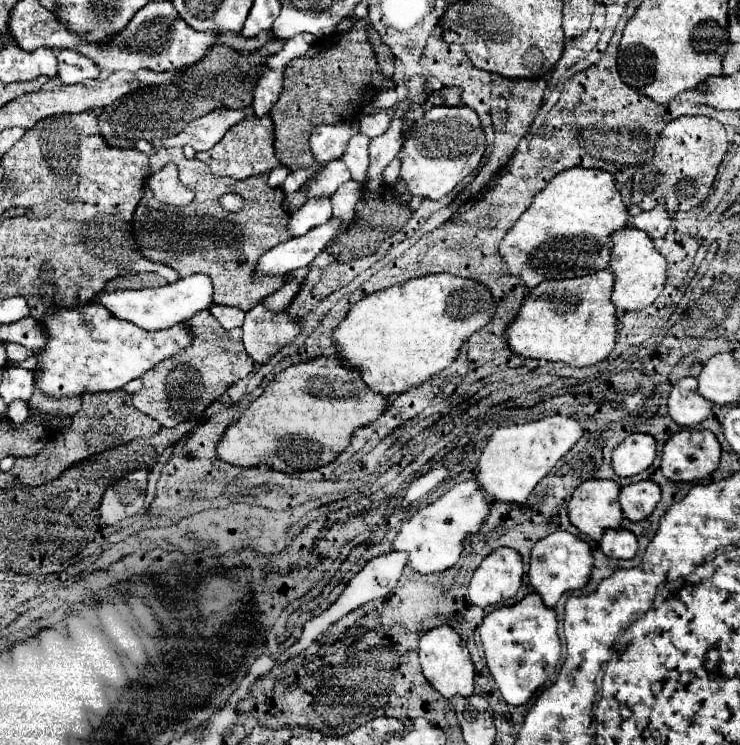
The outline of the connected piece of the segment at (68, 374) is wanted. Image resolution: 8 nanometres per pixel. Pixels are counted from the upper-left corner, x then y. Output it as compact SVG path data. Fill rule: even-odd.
M94 303L80 309L58 309L48 313L44 319L44 333L48 341L44 351L38 353L40 375L36 385L52 397L116 391L192 343L190 329L182 323L176 325L176 329L148 333L128 321L116 321L102 305Z

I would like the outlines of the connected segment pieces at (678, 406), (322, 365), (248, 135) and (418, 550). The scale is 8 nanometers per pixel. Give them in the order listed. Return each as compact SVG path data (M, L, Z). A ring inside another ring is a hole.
M694 377L680 379L668 397L670 417L682 427L694 427L712 415L712 403L698 393Z
M316 357L312 361L292 365L278 373L264 389L264 393L248 407L248 411L226 431L224 439L218 445L218 451L222 459L240 467L268 465L282 473L320 469L348 449L356 429L370 425L382 413L386 413L386 409L388 397L374 393L362 381L360 373L346 367L340 357Z
M246 117L236 123L228 133L222 137L218 145L204 153L196 153L196 159L206 163L214 175L224 175L232 179L248 179L258 173L272 171L280 161L274 153L274 123L270 117Z
M462 481L454 485L438 501L420 509L410 521L406 521L394 539L396 551L406 551L410 555L408 565L418 573L438 573L450 569L466 547L466 541L474 537L484 525L490 511L490 503L484 499L480 485L476 481Z

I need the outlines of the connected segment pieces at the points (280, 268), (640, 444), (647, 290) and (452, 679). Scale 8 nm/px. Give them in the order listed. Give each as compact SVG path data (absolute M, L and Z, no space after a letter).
M332 217L328 223L308 231L302 237L294 237L286 243L276 245L274 249L266 251L258 265L256 265L256 275L286 275L292 273L296 269L308 267L314 257L324 251L328 247L328 243L332 243L340 233L344 233L346 229L340 227L342 221Z
M646 433L628 435L612 453L612 467L620 477L646 471L656 459L656 439Z
M620 229L612 235L612 257L610 257L610 269L616 277L614 291L612 291L612 303L622 311L640 311L656 301L660 291L666 283L666 259L656 251L652 239L638 229Z
M448 625L434 627L420 639L420 665L422 665L422 673L428 679L428 683L442 697L446 699L452 699L456 695L470 697L474 693L474 665L472 665L470 653L462 637L452 627Z

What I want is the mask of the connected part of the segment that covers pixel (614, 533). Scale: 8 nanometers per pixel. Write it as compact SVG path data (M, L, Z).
M608 529L600 541L600 549L612 559L632 559L638 551L636 535L626 529Z

